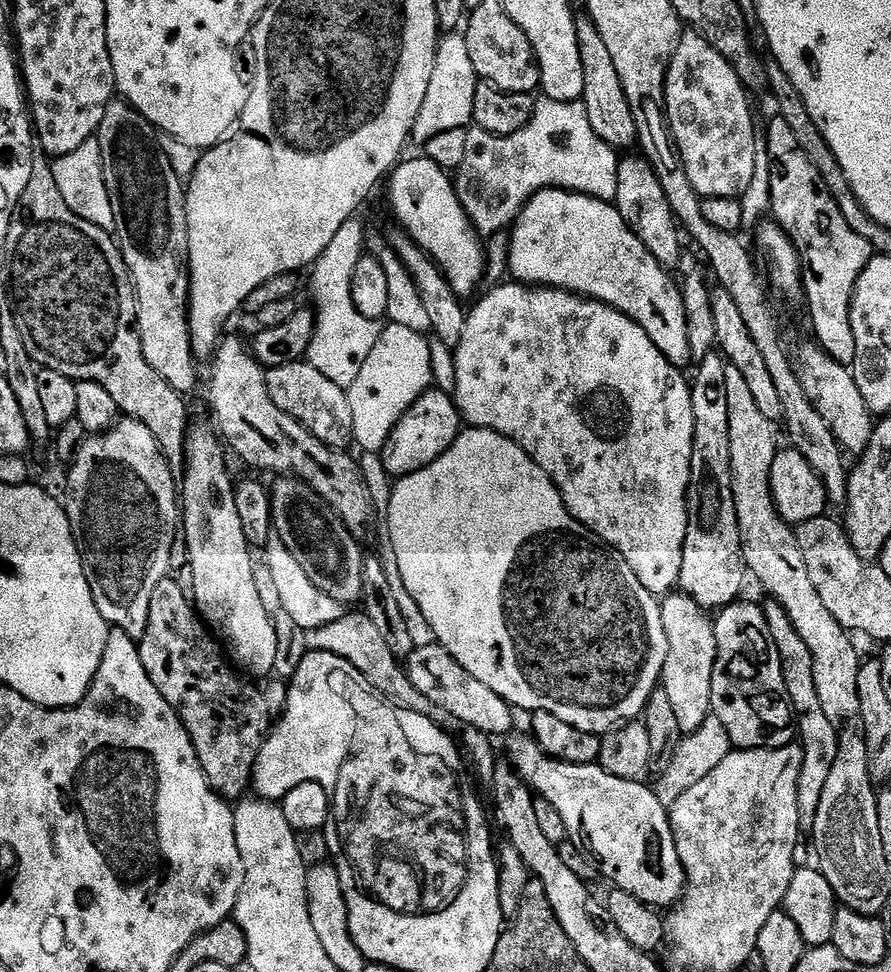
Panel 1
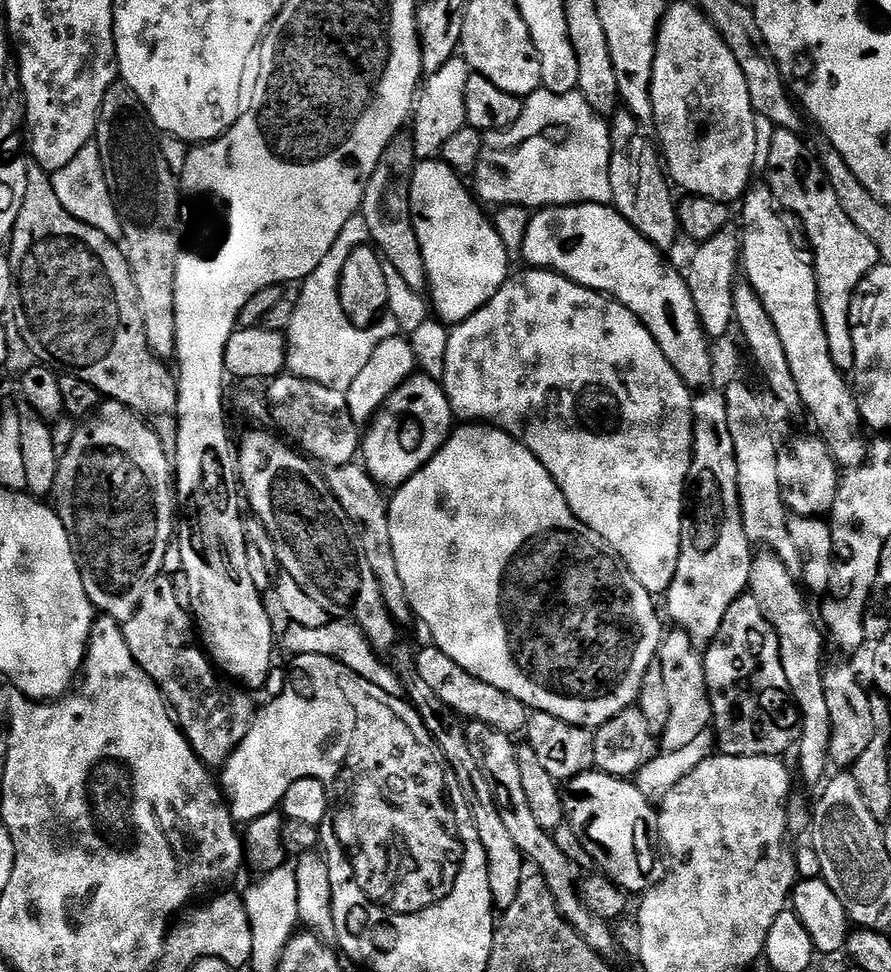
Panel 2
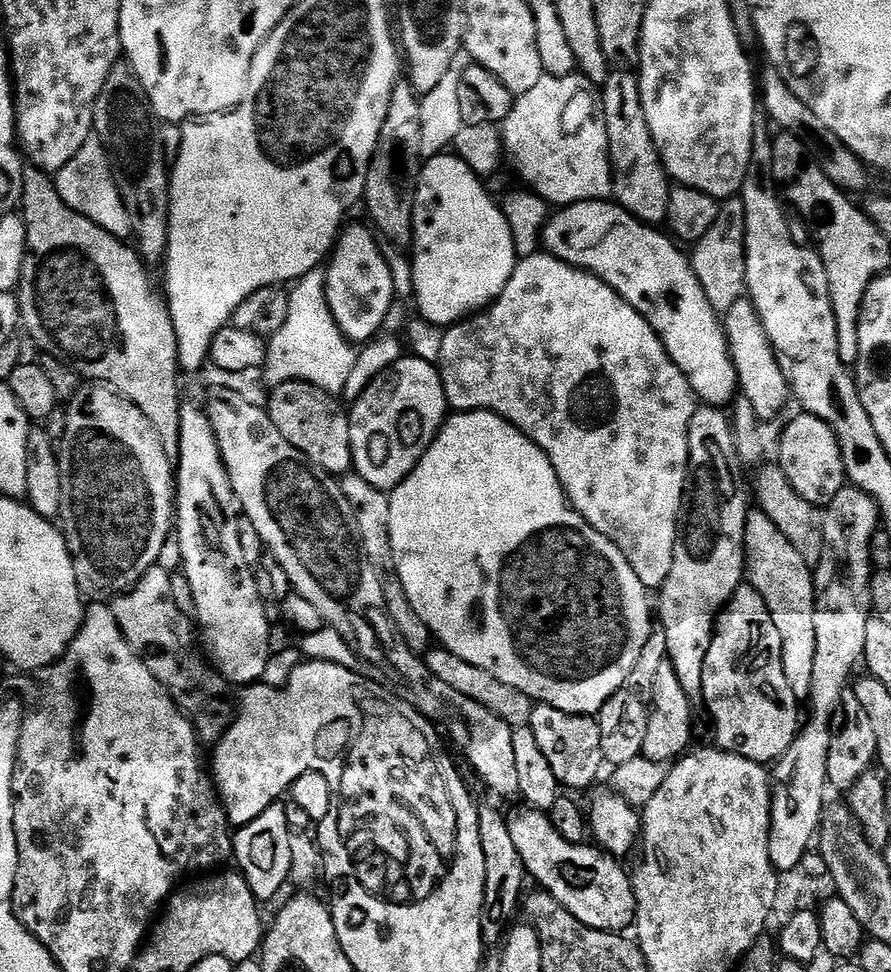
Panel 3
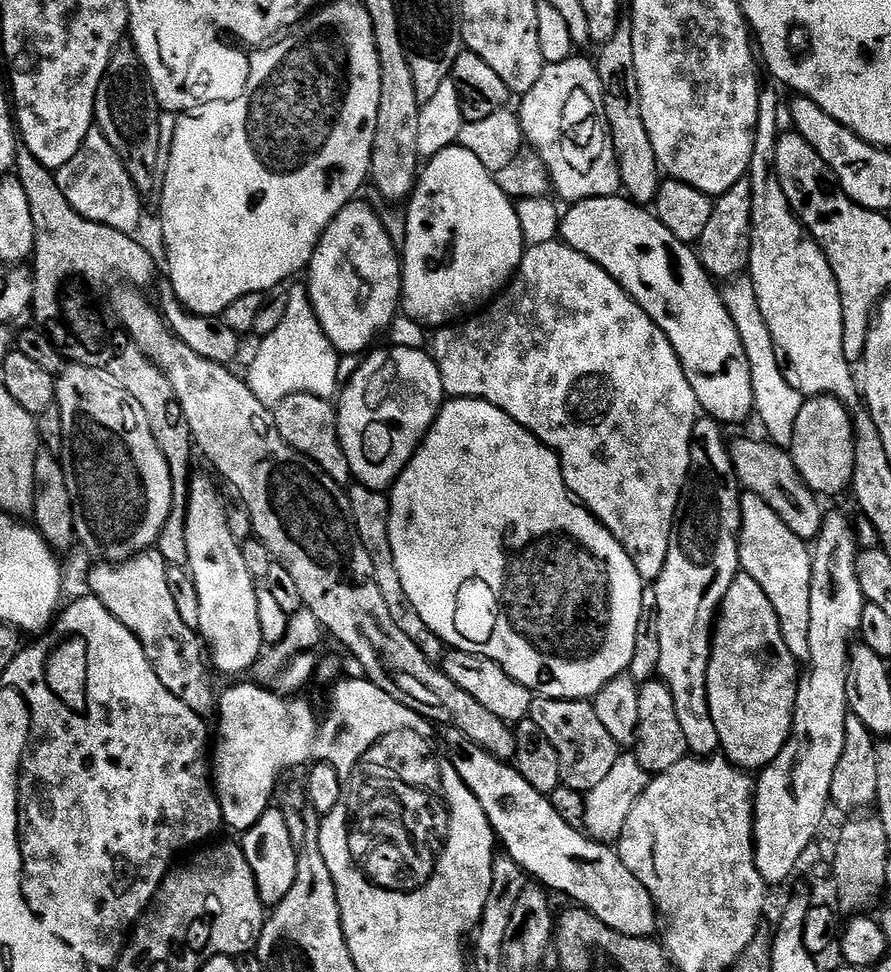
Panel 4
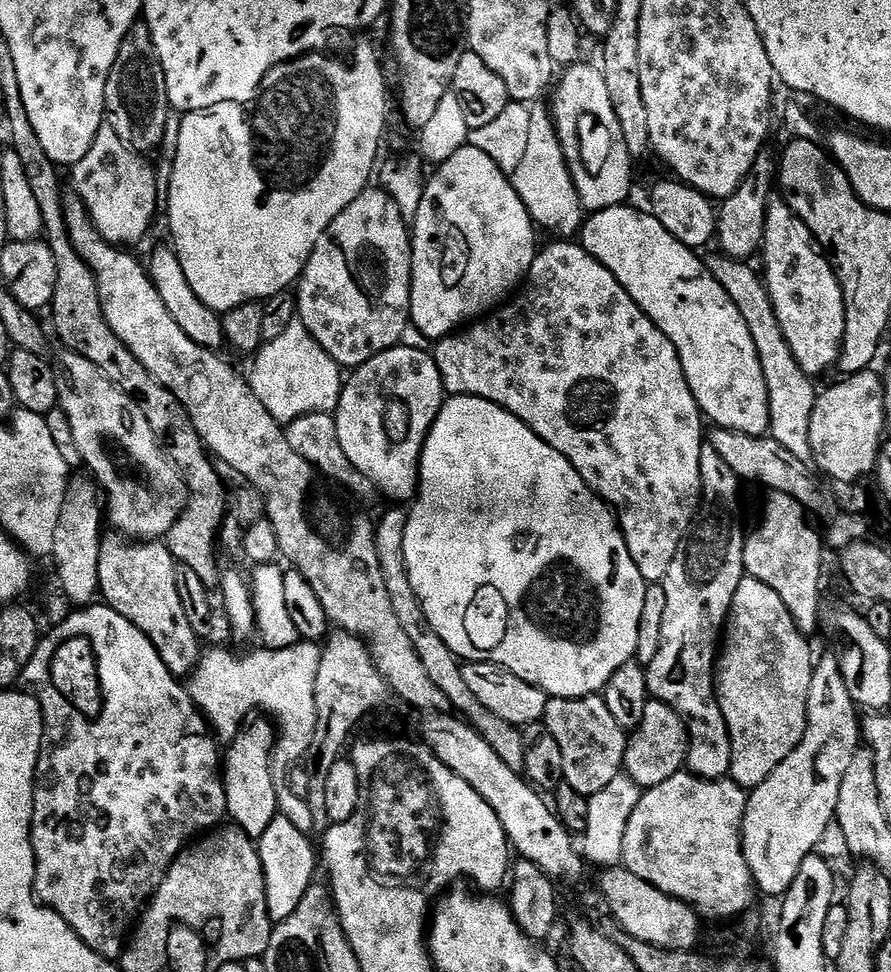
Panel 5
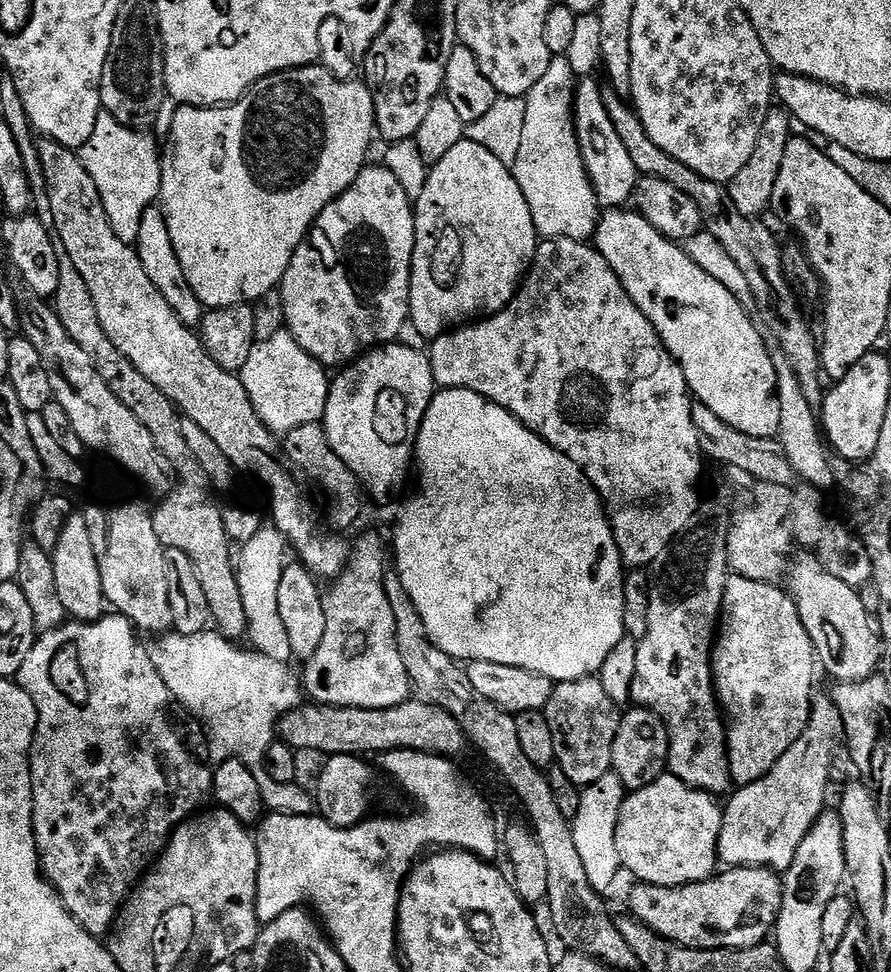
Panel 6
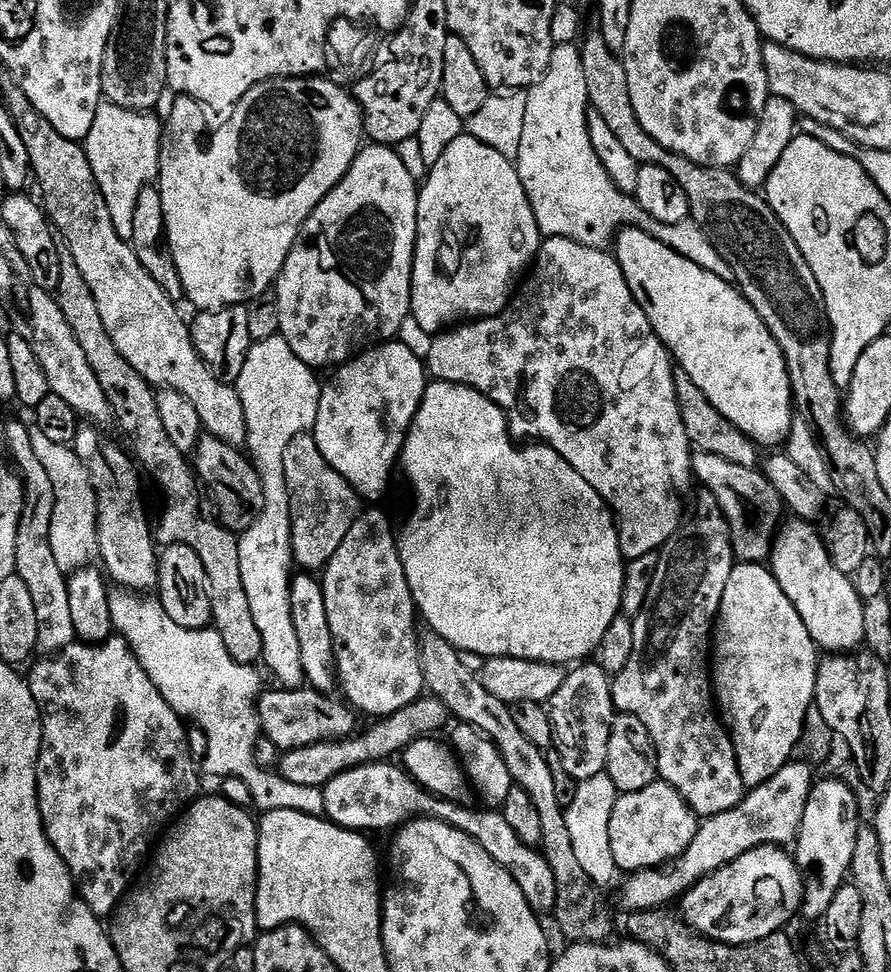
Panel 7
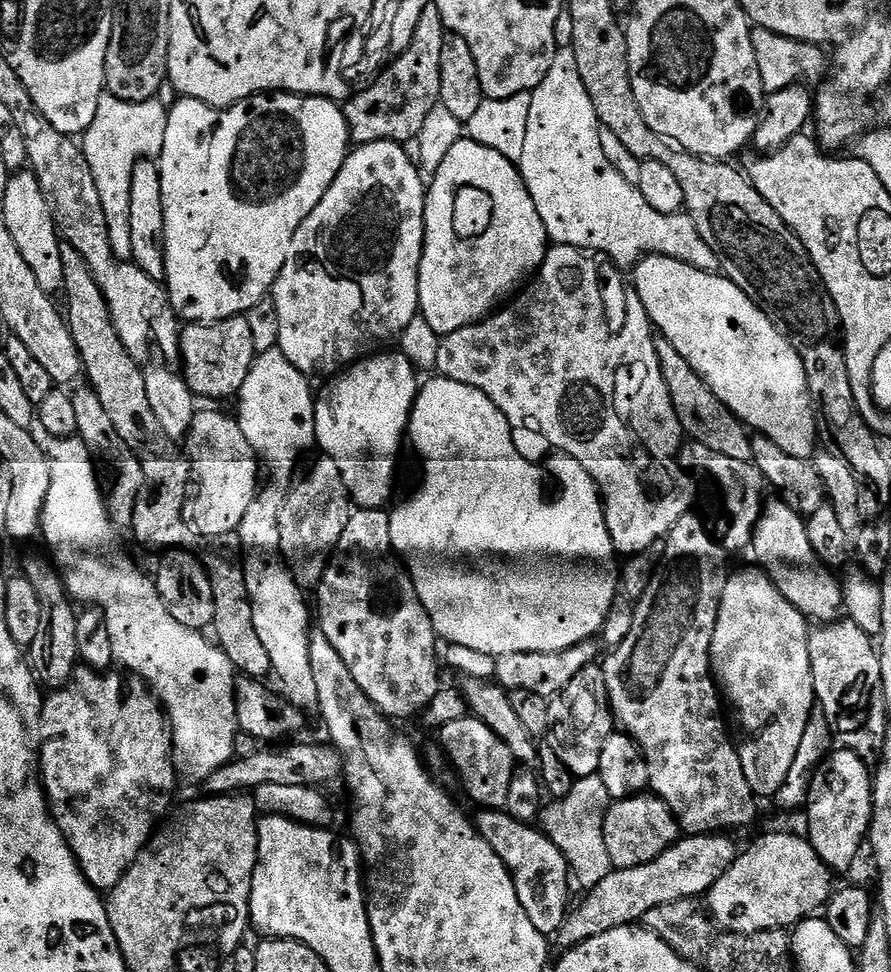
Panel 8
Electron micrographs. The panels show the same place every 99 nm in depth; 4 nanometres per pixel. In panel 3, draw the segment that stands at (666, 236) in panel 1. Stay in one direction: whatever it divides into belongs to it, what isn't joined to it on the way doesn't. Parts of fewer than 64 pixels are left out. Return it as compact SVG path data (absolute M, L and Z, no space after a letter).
M632 70L609 71L606 82L602 86L602 103L604 121L608 135L608 158L612 161L612 196L615 203L629 212L635 220L649 226L660 226L668 219L670 206L670 177L664 168L662 158L654 146L654 138L650 134L650 126L646 126L646 110L642 110L640 101L640 81Z

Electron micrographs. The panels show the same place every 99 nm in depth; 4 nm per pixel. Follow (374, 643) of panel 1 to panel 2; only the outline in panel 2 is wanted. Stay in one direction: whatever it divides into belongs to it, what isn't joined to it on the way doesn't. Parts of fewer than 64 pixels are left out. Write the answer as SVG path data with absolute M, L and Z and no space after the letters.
M336 618L330 620L326 626L306 627L290 620L284 626L284 630L279 630L276 636L279 647L281 644L286 651L290 652L289 655L324 655L330 657L350 668L359 677L374 683L376 688L386 690L391 697L403 697L403 686L393 667L387 661L386 663L383 661L385 659L376 651L355 621Z

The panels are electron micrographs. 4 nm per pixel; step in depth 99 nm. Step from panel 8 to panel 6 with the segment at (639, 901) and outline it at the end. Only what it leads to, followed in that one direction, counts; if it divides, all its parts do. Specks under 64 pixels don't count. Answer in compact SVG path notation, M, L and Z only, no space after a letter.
M817 695L812 702L812 717L798 742L794 742L794 746L790 746L790 750L782 754L779 762L761 780L737 787L727 797L729 800L728 804L726 800L722 808L724 821L716 846L716 855L721 865L734 868L771 868L777 874L787 872L794 862L794 854L798 854L798 846L802 846L802 838L806 838L817 817L825 811L824 799L828 796L828 779L832 776L832 755L839 744L841 747L844 739L844 723L842 714L838 714L838 706L831 695Z

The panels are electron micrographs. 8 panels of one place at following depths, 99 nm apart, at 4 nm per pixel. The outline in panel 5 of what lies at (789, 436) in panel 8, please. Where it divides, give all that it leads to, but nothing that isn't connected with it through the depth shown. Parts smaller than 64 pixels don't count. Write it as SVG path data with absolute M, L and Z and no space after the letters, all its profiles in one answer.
M629 206L602 208L591 213L583 221L578 232L579 243L588 251L634 298L634 302L654 321L658 330L670 338L680 359L686 382L696 399L696 405L705 417L713 420L716 428L729 428L731 432L741 432L747 436L762 436L769 431L768 392L765 390L764 375L760 359L756 354L750 330L738 314L738 306L722 290L722 286L708 271L705 261L699 260L697 253L674 238L647 211L639 212Z

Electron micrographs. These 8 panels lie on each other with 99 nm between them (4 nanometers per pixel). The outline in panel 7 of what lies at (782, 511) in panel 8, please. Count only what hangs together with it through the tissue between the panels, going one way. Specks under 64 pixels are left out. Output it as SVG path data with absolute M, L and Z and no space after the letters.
M795 518L789 521L772 542L770 567L774 578L786 598L790 598L794 610L798 610L798 618L806 622L806 630L810 630L817 649L828 654L855 653L864 640L865 601L860 599L853 577L842 574L842 570L830 562L823 535L818 528L816 532L817 525Z

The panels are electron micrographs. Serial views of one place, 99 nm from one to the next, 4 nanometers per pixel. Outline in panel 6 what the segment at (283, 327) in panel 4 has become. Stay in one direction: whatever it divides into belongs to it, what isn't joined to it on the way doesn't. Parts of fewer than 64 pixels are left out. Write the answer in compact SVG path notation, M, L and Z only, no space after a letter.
M287 330L253 344L250 358L246 358L246 366L242 366L238 375L258 418L273 434L286 434L298 426L323 421L330 387L329 373L323 364L298 346Z

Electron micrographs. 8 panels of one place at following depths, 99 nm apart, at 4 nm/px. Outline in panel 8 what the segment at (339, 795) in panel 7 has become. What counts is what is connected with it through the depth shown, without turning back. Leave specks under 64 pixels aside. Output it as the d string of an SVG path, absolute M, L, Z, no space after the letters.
M484 810L479 814L481 816L474 820L476 829L482 838L486 838L486 842L490 842L490 846L494 846L498 858L502 858L510 870L514 878L514 890L518 890L518 902L522 902L522 910L526 910L531 924L543 936L555 937L570 911L568 859L539 827L518 822L504 810Z

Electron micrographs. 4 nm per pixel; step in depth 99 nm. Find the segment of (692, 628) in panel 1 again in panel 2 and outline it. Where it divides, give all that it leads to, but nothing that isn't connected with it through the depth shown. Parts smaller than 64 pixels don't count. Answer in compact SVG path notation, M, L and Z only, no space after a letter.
M672 630L660 641L658 661L662 668L662 677L669 699L669 721L665 732L659 737L663 751L680 750L689 742L694 742L698 734L709 731L712 719L712 703L708 697L706 674L704 673L704 657L701 649L692 643L688 635L679 630Z

